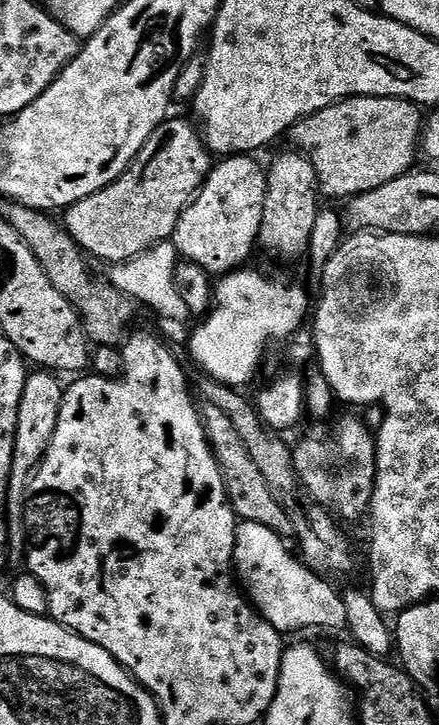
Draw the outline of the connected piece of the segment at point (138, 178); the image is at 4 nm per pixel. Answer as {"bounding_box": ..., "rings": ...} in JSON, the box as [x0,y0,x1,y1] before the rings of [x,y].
{"bounding_box":[63,120,214,265],"rings":[[[165,120],[113,184],[63,213],[64,228],[89,257],[108,260],[109,265],[121,264],[156,244],[171,241],[178,218],[192,205],[214,167],[213,153],[208,151],[201,129],[189,120]]]}

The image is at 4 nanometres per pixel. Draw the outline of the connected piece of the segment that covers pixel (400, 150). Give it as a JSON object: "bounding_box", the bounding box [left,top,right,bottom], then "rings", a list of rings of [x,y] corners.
{"bounding_box":[290,96,422,202],"rings":[[[351,96],[349,100],[339,100],[337,104],[326,106],[326,110],[318,110],[314,114],[302,118],[292,128],[290,139],[296,143],[293,145],[295,145],[299,151],[310,158],[310,162],[318,174],[321,193],[323,193],[325,197],[333,196],[334,199],[344,202],[351,197],[366,194],[370,190],[378,190],[378,186],[386,186],[386,182],[394,182],[394,178],[411,172],[417,167],[416,152],[418,156],[422,148],[422,116],[420,120],[420,112],[421,109],[413,104],[411,100],[400,100],[396,96]]]}

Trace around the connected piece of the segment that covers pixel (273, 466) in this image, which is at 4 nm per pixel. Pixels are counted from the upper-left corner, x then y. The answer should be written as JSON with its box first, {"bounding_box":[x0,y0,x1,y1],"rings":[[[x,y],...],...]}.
{"bounding_box":[197,377,356,576],"rings":[[[199,377],[197,395],[204,398],[206,404],[217,406],[234,425],[240,439],[248,448],[248,454],[256,467],[259,468],[262,477],[274,500],[288,514],[288,518],[294,524],[295,541],[299,542],[301,550],[298,550],[304,564],[319,574],[328,574],[333,568],[340,576],[348,576],[356,568],[356,556],[352,553],[352,544],[336,529],[338,520],[327,508],[323,508],[305,490],[304,485],[297,474],[295,466],[295,453],[283,441],[284,438],[277,432],[270,431],[260,418],[260,413],[255,405],[246,400],[241,391],[229,387],[227,384],[218,383],[212,377]]]}

